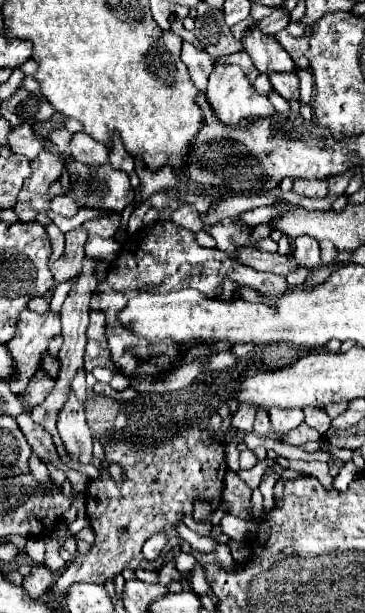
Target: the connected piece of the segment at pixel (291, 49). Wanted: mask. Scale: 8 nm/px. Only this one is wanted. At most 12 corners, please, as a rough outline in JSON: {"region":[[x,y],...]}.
{"region":[[287,30],[275,34],[297,66],[307,68],[309,40],[293,38]]}

